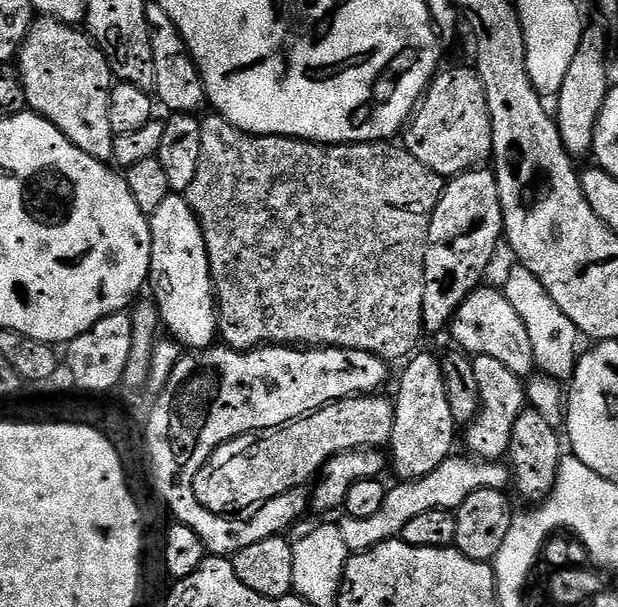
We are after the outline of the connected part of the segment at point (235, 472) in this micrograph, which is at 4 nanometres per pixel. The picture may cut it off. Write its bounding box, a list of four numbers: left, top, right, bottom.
[194,395,394,515]

